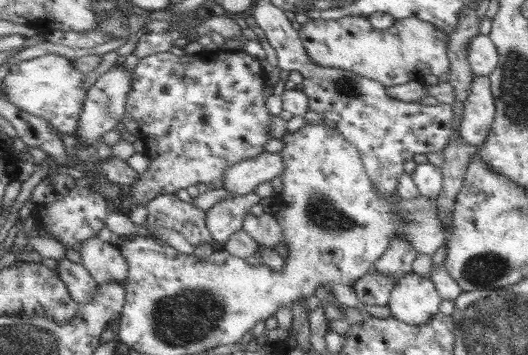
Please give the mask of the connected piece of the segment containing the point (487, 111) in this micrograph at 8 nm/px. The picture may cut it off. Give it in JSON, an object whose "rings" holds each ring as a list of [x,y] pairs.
{"rings":[[[477,76],[465,103],[461,135],[467,144],[481,147],[492,133],[498,113],[490,78]]]}

